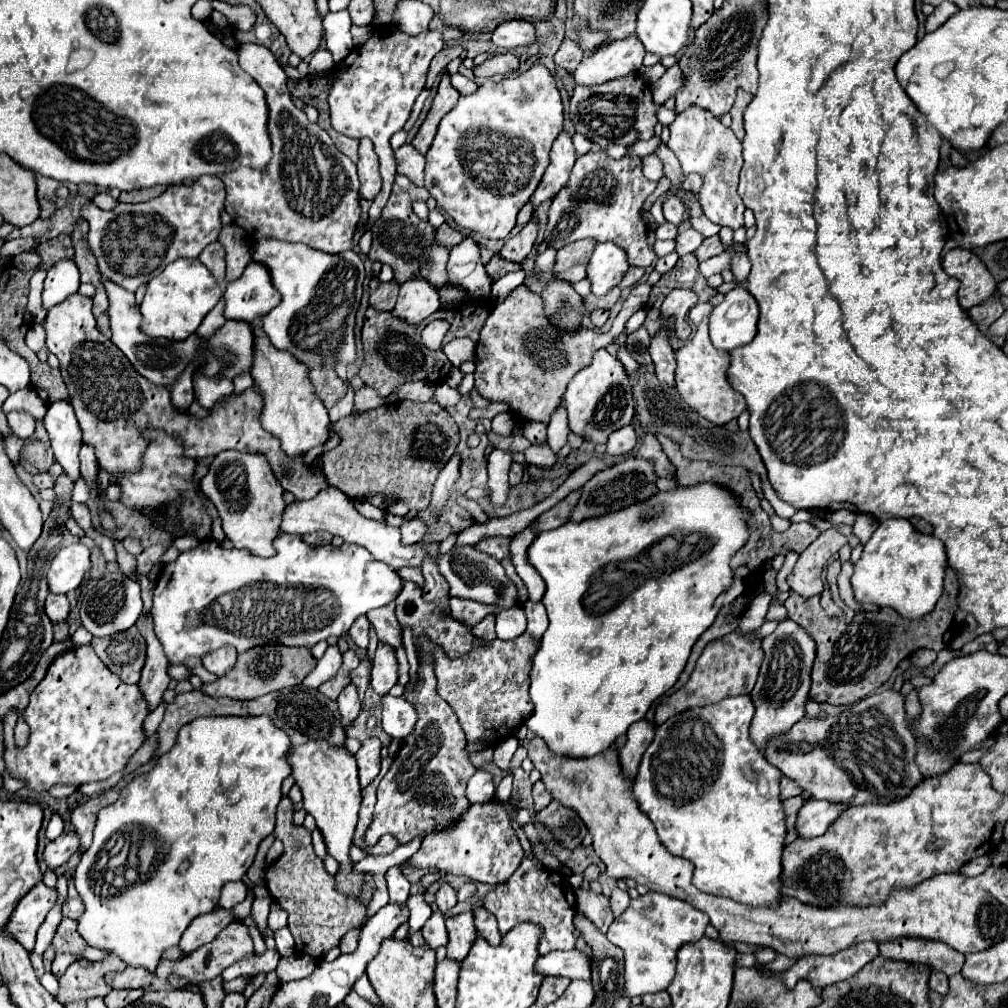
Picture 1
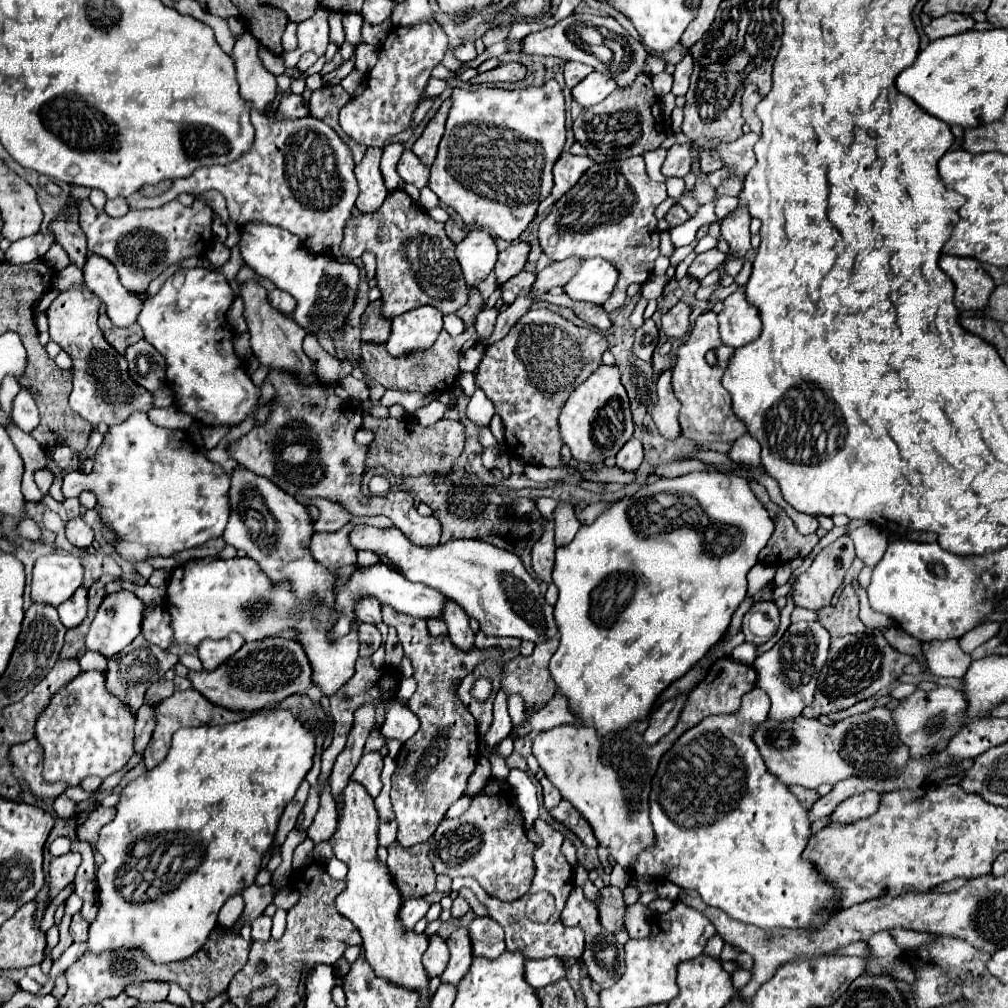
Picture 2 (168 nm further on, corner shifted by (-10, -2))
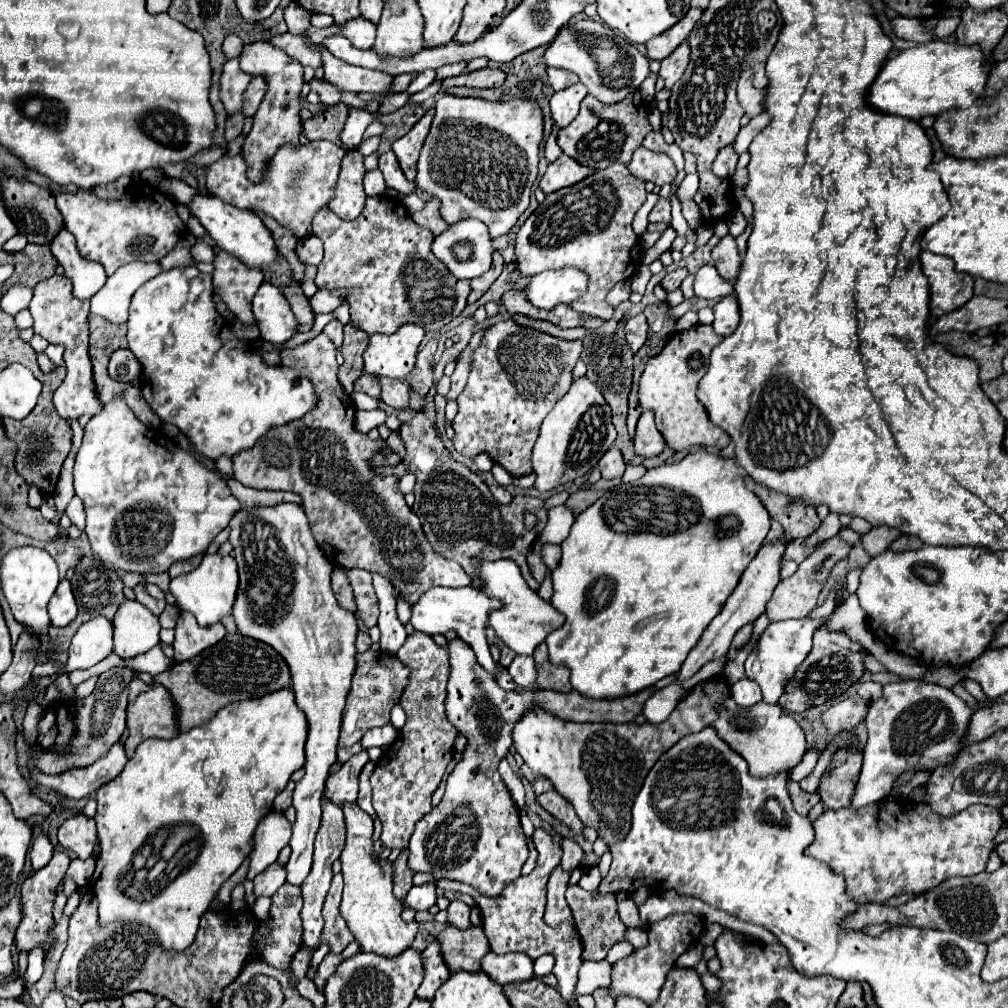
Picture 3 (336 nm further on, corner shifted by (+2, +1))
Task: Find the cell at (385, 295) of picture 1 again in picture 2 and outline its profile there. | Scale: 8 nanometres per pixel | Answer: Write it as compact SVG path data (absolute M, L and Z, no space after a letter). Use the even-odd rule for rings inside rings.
M374 301L366 307L366 311L362 313L362 323L360 323L360 341L362 343L376 343L382 345L386 343L388 335L390 335L390 323L386 323L386 319L382 319L378 315L382 301Z

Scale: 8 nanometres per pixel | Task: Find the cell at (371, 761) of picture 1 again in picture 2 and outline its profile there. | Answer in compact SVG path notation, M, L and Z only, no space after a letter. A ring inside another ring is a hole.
M378 751L372 753L364 753L364 757L360 759L358 767L352 773L352 781L360 783L370 797L376 797L382 789L380 783L380 771L382 771L382 755Z

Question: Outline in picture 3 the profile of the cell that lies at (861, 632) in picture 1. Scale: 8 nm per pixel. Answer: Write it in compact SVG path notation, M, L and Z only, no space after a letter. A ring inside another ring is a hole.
M826 624L818 626L818 630L814 632L812 652L800 664L794 678L786 684L786 690L778 704L788 712L804 712L806 708L814 708L832 698L838 698L840 692L846 692L854 682L862 678L862 674L866 672L866 658L868 652L860 646L860 642L854 642L850 636L846 636L846 632L832 632Z

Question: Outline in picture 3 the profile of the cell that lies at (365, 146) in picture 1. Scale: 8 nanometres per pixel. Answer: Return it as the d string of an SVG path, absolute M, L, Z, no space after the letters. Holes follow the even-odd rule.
M348 150L342 160L340 178L336 184L334 198L328 202L328 208L336 212L340 218L354 220L364 204L366 204L366 192L364 192L364 156L358 150Z

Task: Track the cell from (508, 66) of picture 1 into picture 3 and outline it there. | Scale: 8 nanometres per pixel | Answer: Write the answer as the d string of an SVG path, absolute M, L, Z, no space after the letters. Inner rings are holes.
M482 68L470 74L460 74L454 78L446 78L442 82L442 90L448 90L450 86L474 86L474 88L496 88L504 84L506 74L500 68Z

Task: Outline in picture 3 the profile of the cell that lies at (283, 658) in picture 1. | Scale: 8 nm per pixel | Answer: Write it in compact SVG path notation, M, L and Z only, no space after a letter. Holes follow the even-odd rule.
M228 634L214 648L208 648L190 660L176 662L172 668L154 678L172 694L178 706L178 724L182 732L186 732L194 726L206 724L220 708L232 702L262 698L288 688L290 668L286 660L268 644L242 634Z

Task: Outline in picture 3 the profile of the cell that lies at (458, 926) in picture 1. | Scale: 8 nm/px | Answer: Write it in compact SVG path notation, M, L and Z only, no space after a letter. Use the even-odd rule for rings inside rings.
M436 938L422 952L422 958L424 958L424 982L418 988L416 996L432 1000L434 994L436 994L436 990L448 980L450 970L446 968L446 962L442 960L442 952L438 948L438 940Z

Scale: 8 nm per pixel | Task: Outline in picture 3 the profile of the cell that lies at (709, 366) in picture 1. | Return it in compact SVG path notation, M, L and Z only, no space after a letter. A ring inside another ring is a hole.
M696 324L690 330L676 332L664 350L646 362L640 378L640 406L656 412L656 426L672 450L684 450L694 444L716 448L730 444L730 436L710 420L704 404L696 396L698 384L708 370L710 352L720 342L722 336L718 336L710 324Z

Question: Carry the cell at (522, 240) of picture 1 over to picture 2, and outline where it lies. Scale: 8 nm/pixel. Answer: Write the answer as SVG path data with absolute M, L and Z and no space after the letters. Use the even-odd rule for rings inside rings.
M522 241L512 243L508 249L500 251L498 263L496 263L496 267L494 267L496 283L498 283L498 285L504 285L510 277L518 275L518 273L524 269L528 251L530 251L530 247L528 247L526 243L522 243Z

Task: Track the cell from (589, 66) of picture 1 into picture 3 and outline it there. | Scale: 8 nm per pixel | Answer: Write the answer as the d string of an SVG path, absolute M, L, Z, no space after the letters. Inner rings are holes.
M576 82L572 84L570 88L564 88L564 90L558 90L552 98L550 98L550 108L552 108L552 118L554 118L554 124L558 126L568 126L578 110L580 110L580 102L584 100L586 96L586 86Z

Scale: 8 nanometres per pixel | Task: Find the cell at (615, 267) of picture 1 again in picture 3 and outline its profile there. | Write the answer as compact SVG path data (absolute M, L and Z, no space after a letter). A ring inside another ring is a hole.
M580 268L546 270L532 278L526 288L530 304L540 310L550 310L556 304L572 304L578 296L586 294L588 276Z

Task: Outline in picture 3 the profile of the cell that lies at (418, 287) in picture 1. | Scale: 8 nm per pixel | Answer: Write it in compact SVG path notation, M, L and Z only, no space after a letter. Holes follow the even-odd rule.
M406 324L392 336L372 334L364 352L364 372L388 378L406 378L416 364L418 346L424 338L424 328Z

